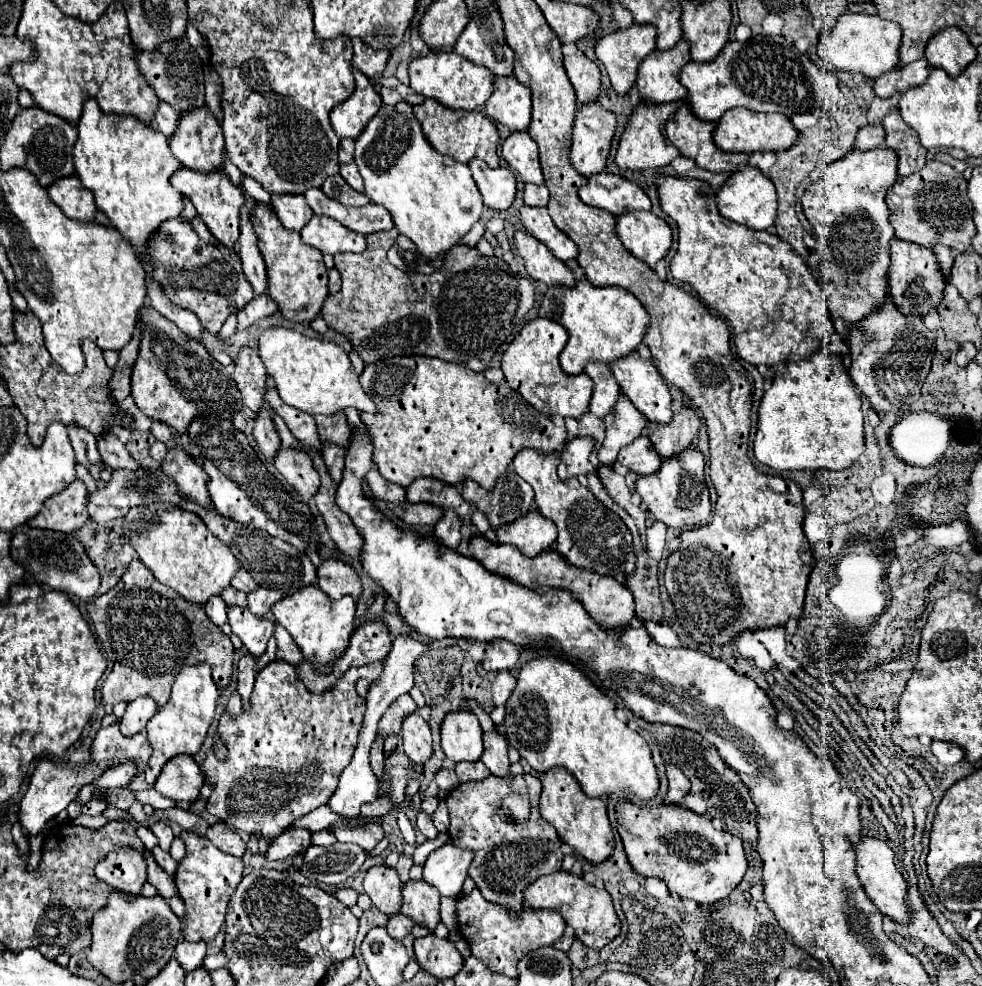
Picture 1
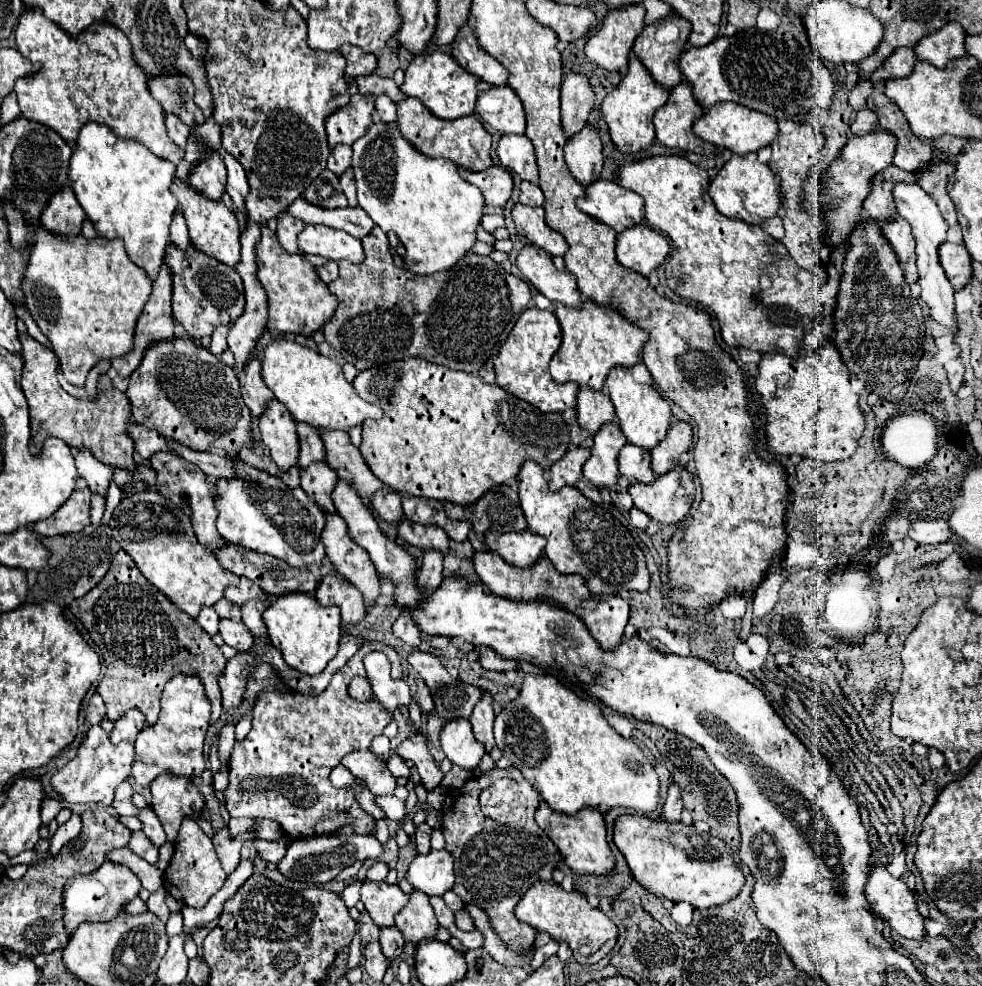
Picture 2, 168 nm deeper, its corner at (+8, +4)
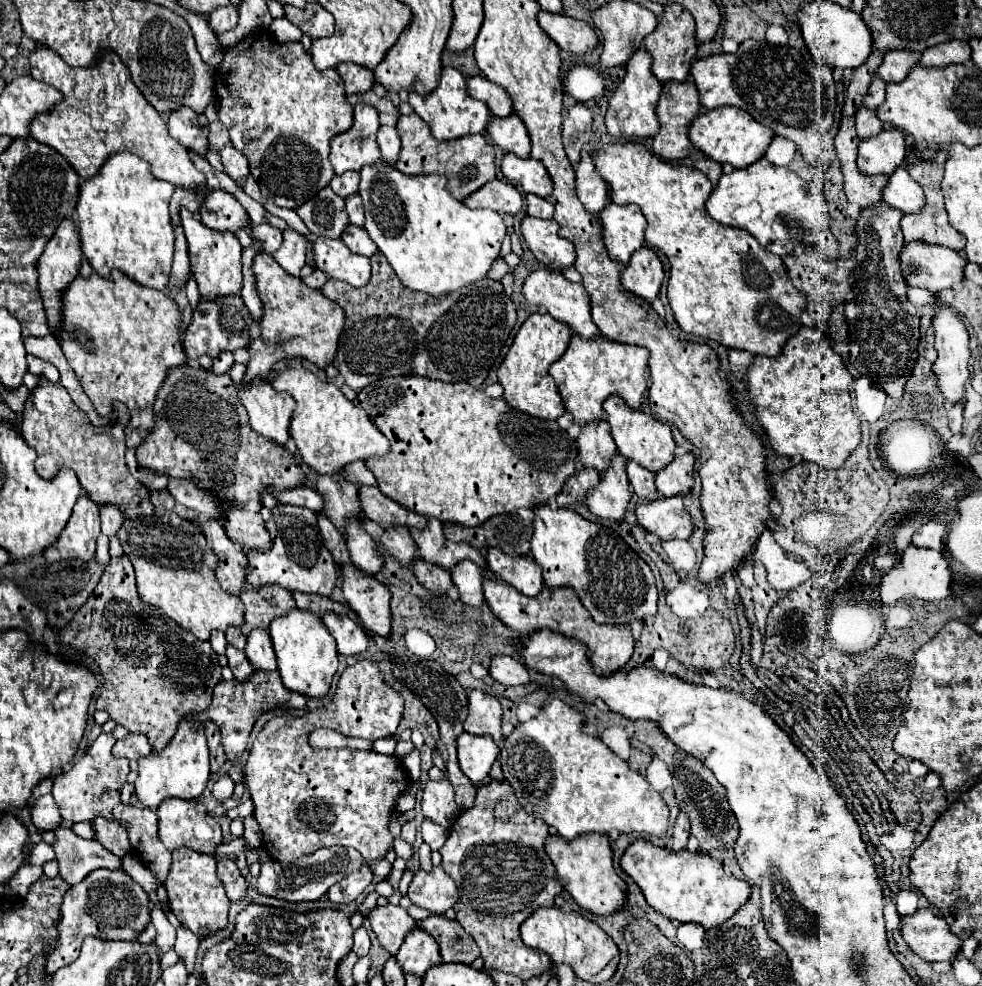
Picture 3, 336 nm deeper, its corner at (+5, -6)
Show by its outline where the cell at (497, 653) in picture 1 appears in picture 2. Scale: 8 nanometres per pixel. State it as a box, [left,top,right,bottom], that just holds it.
[478,646,518,672]

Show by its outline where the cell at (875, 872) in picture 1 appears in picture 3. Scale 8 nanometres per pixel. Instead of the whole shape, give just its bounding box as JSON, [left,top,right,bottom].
[899,908,961,962]

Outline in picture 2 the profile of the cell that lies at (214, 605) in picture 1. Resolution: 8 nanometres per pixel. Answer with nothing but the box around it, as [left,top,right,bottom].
[196,608,220,636]

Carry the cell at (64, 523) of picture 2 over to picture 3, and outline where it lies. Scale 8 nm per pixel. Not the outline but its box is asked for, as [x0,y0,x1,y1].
[43,494,99,562]

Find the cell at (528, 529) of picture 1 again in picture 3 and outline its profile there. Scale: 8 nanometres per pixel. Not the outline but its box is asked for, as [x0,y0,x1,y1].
[487,548,543,596]

